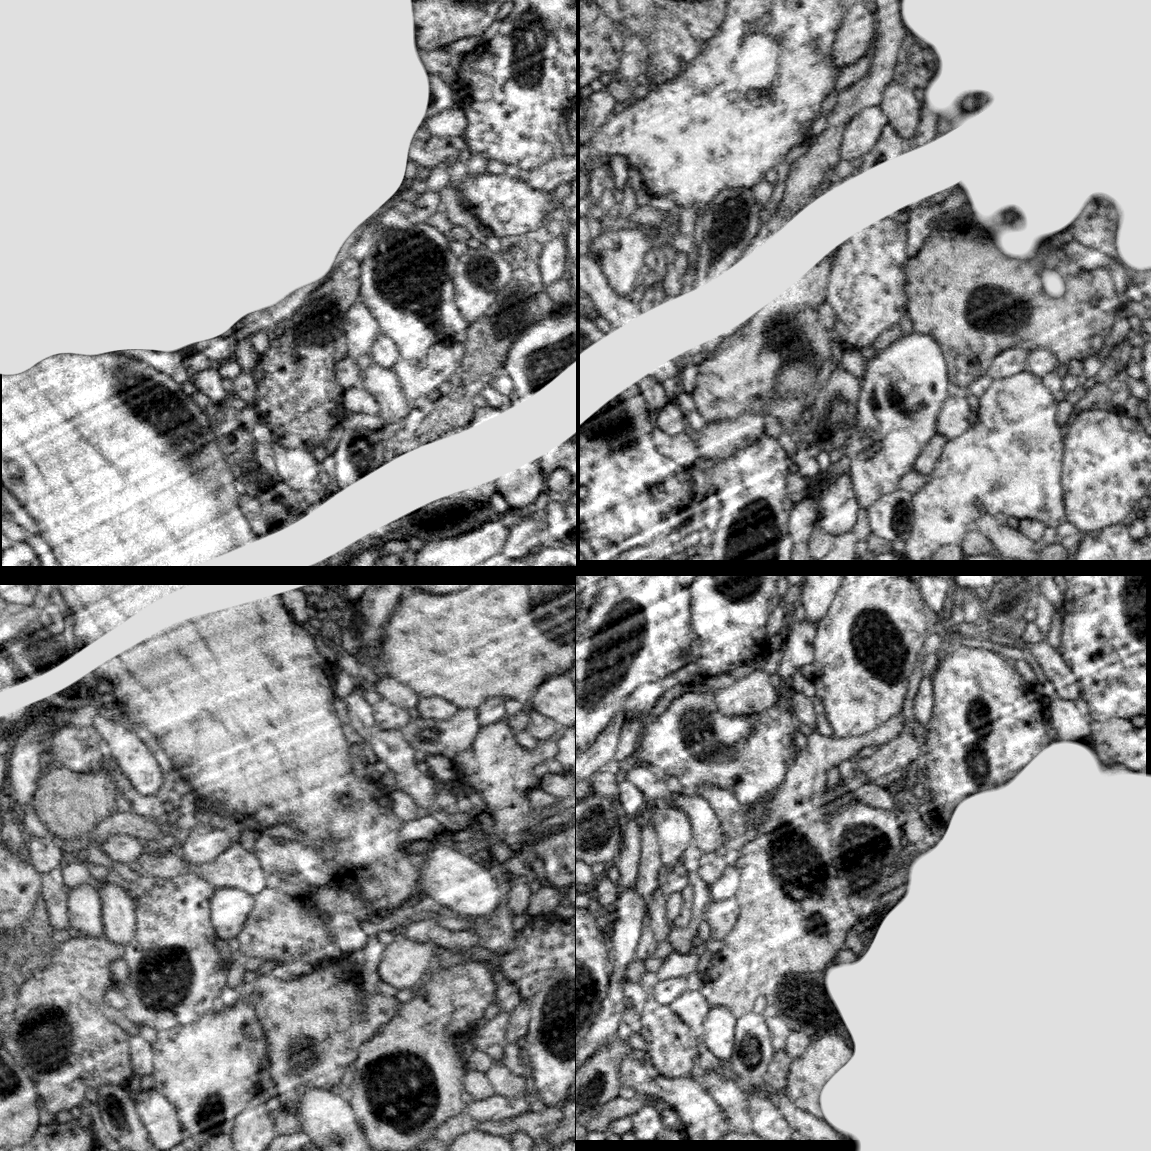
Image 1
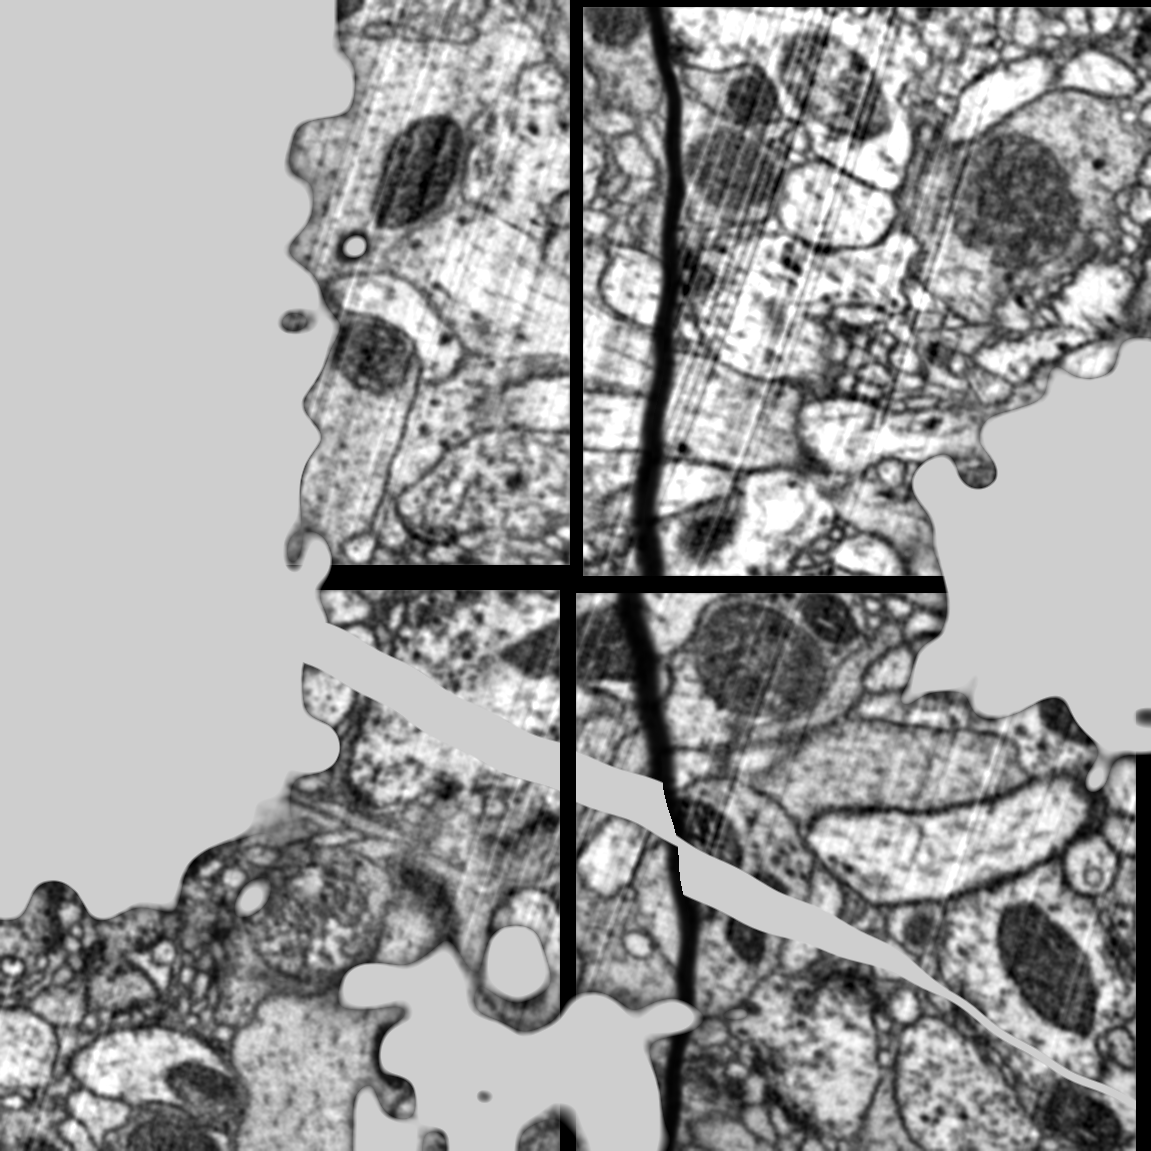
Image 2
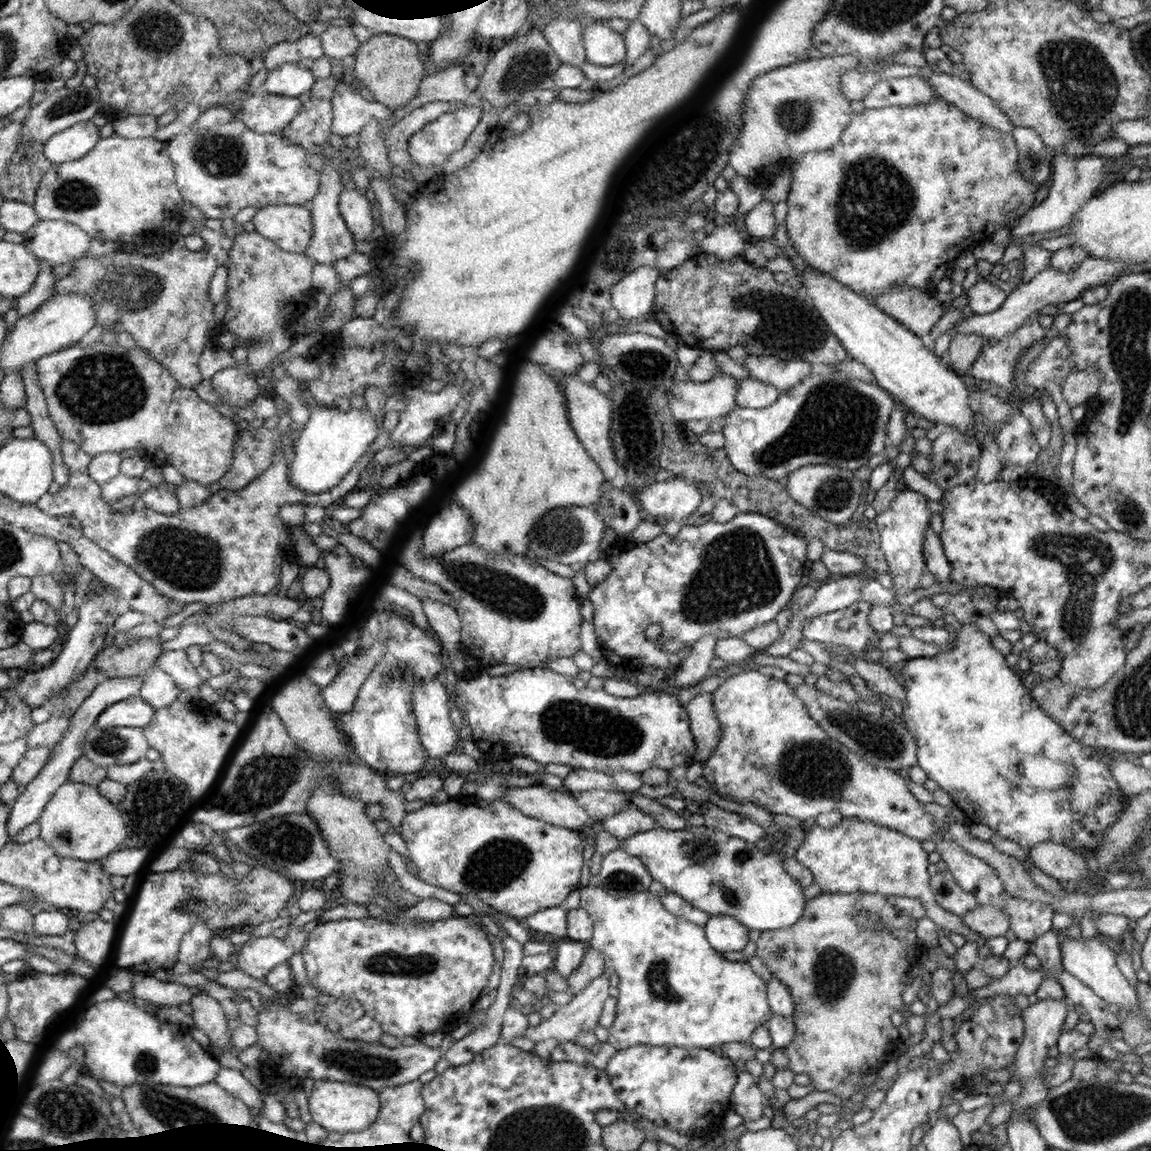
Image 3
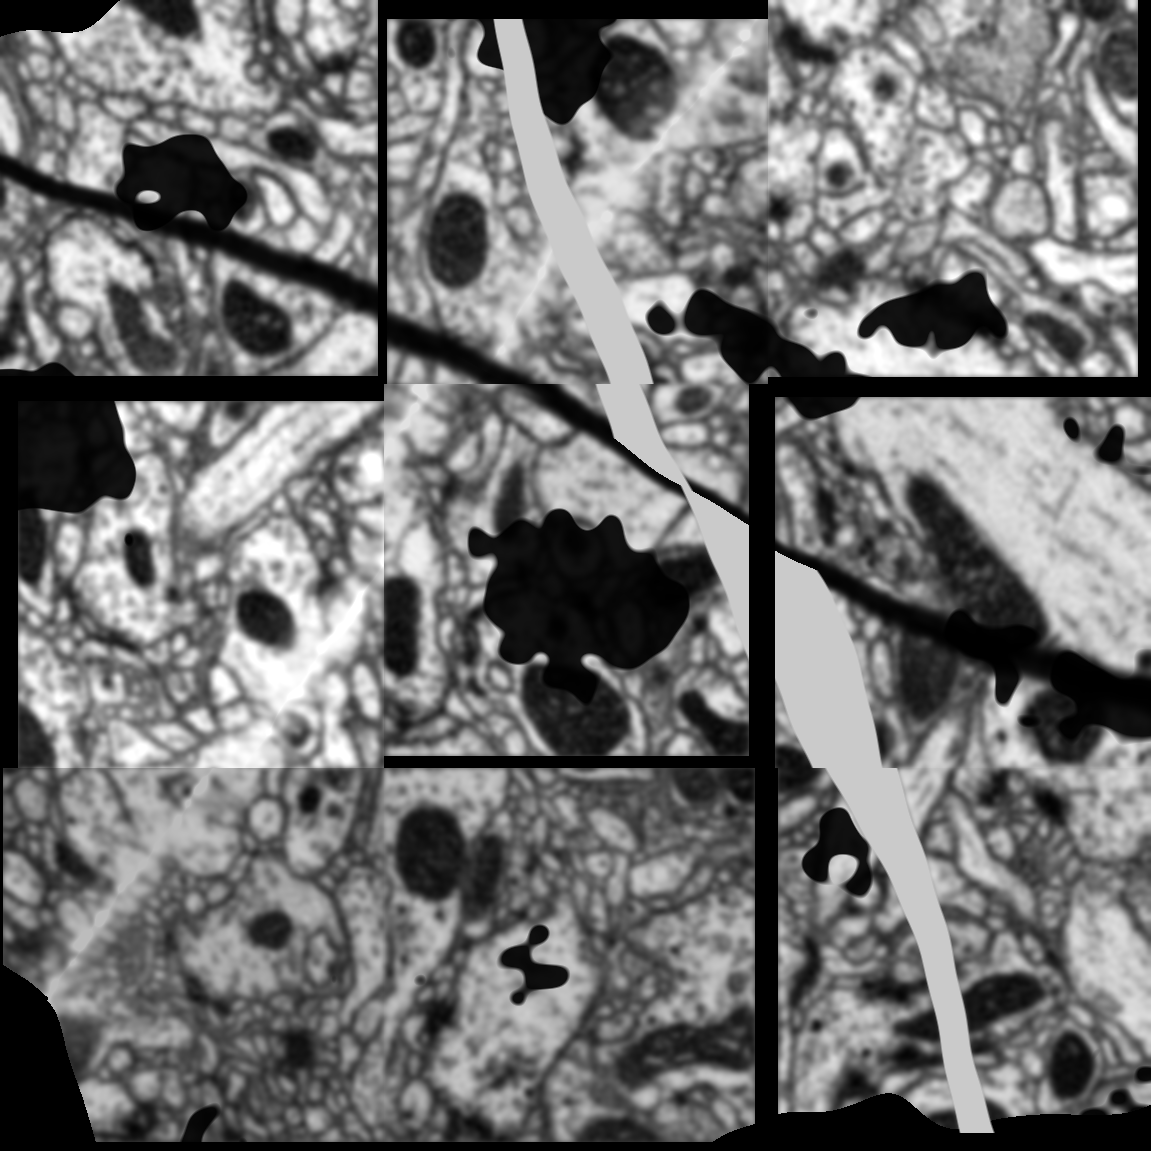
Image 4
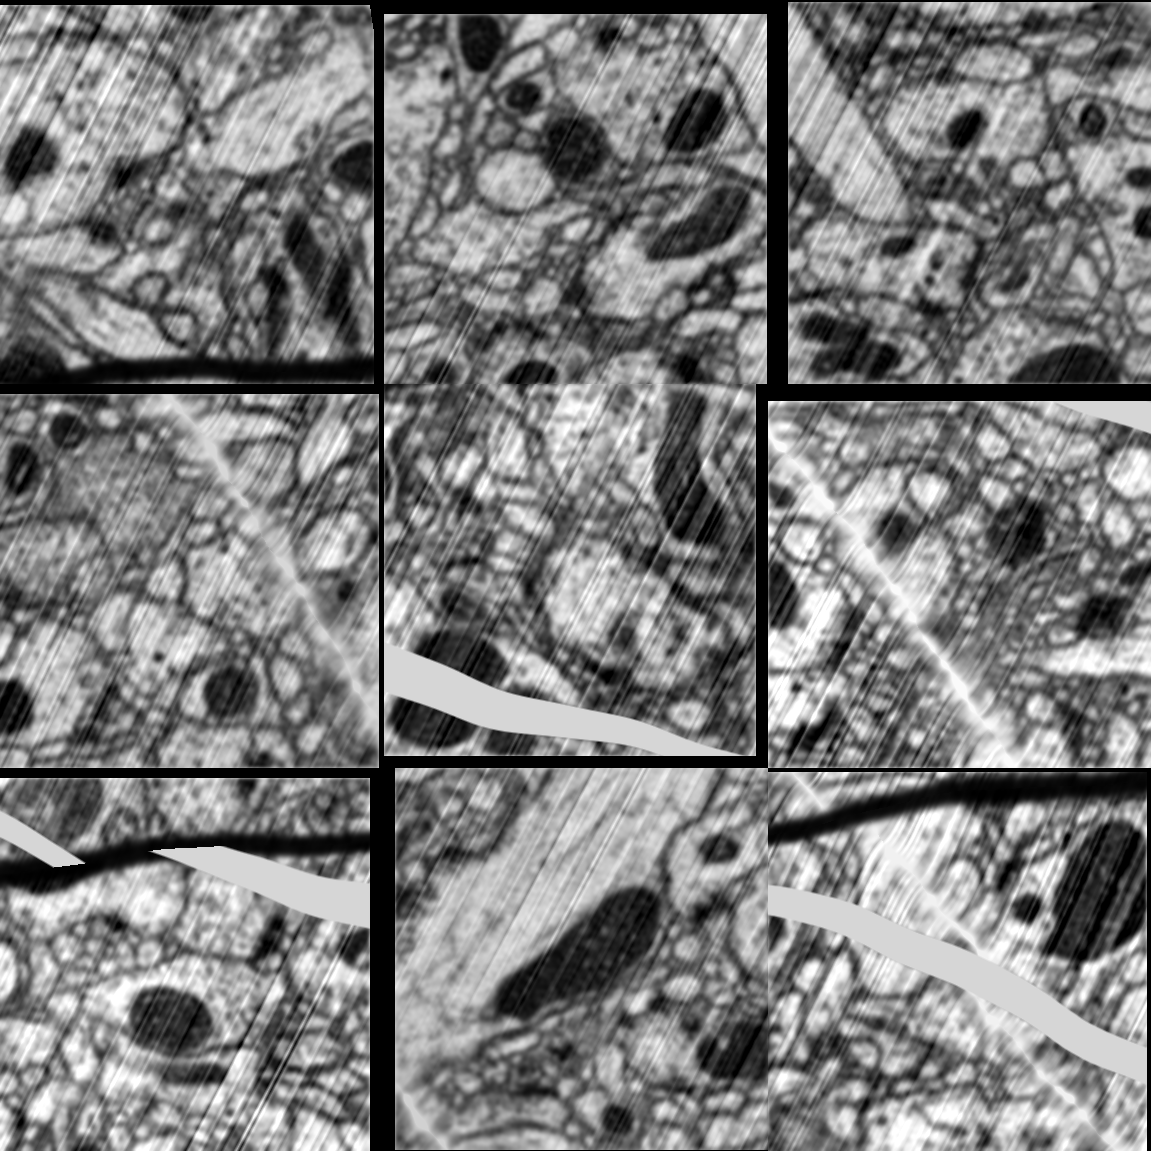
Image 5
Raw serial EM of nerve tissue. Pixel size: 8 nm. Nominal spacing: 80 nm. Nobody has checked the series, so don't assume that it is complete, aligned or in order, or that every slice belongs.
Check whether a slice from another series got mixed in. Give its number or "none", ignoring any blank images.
2

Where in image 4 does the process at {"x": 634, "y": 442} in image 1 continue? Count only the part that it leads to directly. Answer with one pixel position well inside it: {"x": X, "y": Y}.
{"x": 565, "y": 698}

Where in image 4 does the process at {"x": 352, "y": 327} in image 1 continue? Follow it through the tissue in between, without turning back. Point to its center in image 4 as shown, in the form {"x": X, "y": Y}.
{"x": 880, "y": 662}

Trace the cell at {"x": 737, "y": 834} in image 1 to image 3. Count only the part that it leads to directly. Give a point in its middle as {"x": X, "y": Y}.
{"x": 340, "y": 697}

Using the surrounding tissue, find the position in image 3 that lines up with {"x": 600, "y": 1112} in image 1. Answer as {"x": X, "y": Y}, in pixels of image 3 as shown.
{"x": 54, "y": 589}

